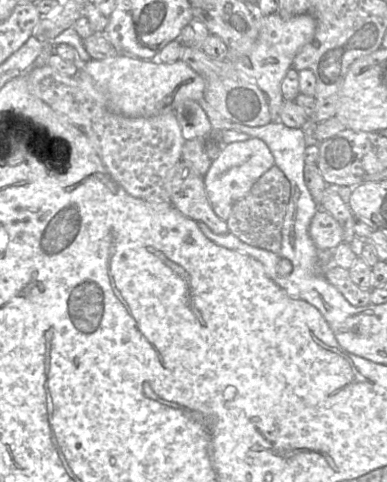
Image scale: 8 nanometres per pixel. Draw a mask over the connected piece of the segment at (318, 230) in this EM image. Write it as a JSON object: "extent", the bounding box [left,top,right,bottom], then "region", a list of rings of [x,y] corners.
{"extent":[309,208,344,250],"region":[[[319,208],[309,226],[309,236],[318,250],[333,250],[344,242],[344,233],[338,221]]]}

